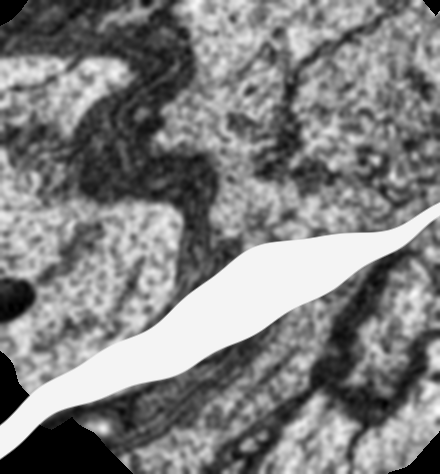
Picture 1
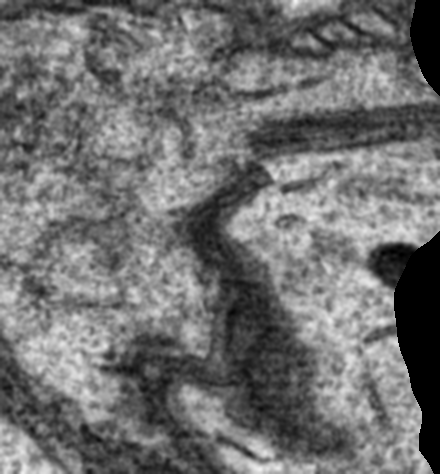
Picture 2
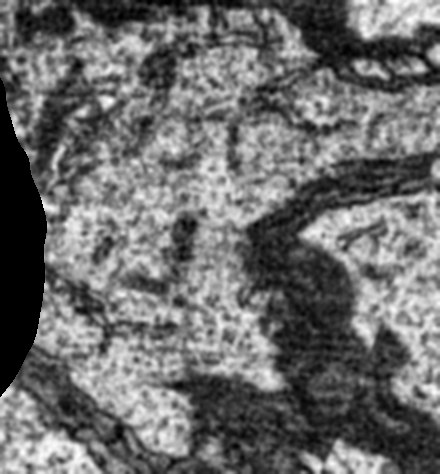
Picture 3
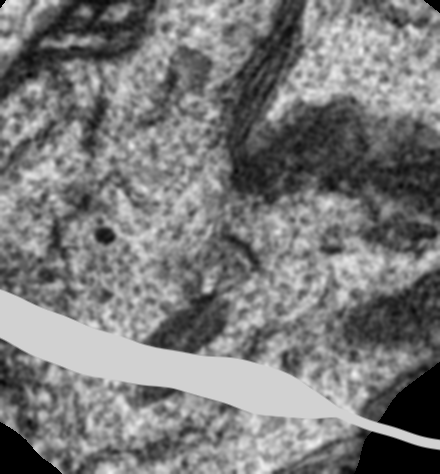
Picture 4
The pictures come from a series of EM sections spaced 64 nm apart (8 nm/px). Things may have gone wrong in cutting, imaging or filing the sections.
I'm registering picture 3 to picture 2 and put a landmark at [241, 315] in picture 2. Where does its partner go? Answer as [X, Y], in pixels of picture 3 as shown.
[294, 335]

